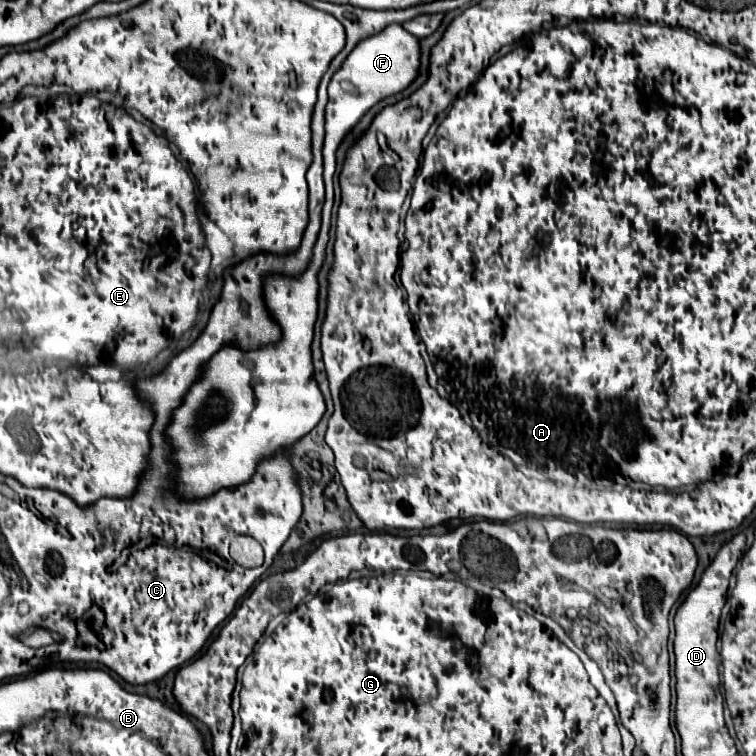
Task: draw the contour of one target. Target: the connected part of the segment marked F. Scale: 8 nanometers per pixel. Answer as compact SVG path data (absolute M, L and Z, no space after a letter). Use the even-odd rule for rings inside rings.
M391 24L379 34L373 34L361 40L353 52L345 58L341 70L331 78L329 84L329 102L325 108L325 188L327 198L323 206L321 230L331 226L331 208L333 208L333 174L335 174L335 152L345 140L345 136L359 124L359 120L381 100L403 92L417 76L421 66L421 48L419 38L409 34L401 24Z

